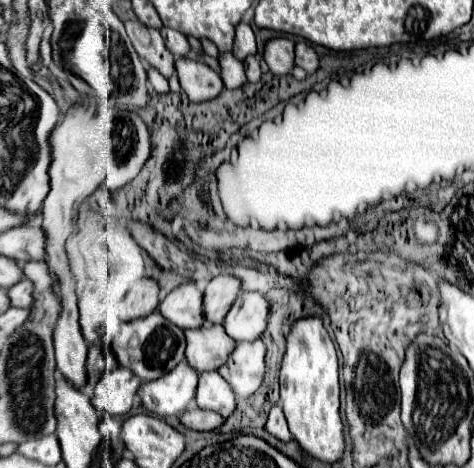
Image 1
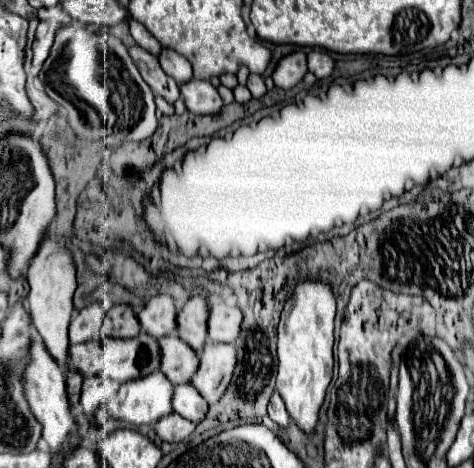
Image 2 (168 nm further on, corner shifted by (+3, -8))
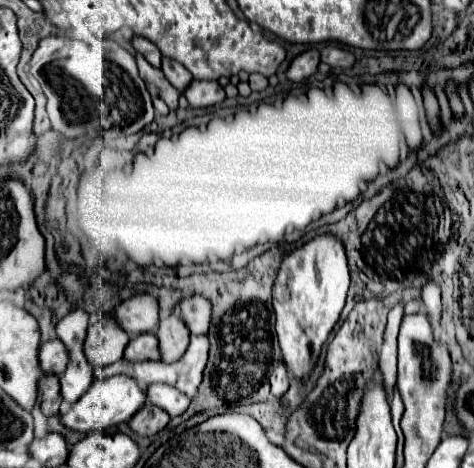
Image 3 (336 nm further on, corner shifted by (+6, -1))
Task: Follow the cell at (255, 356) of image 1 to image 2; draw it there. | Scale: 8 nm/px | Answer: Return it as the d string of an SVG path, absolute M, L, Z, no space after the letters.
M206 344L200 356L200 368L190 384L208 400L208 404L214 404L226 392L236 364L238 358L232 344Z

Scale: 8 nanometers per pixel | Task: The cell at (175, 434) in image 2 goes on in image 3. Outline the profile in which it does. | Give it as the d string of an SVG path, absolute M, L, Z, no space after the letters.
M145 403L145 407L141 411L137 411L137 415L129 421L129 425L139 435L157 435L161 429L167 427L169 421L171 421L169 413L165 413L157 405Z

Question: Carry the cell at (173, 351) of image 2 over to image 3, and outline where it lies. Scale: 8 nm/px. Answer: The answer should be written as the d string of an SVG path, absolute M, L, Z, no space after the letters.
M143 333L129 341L125 349L127 361L161 361L159 341L155 333Z

